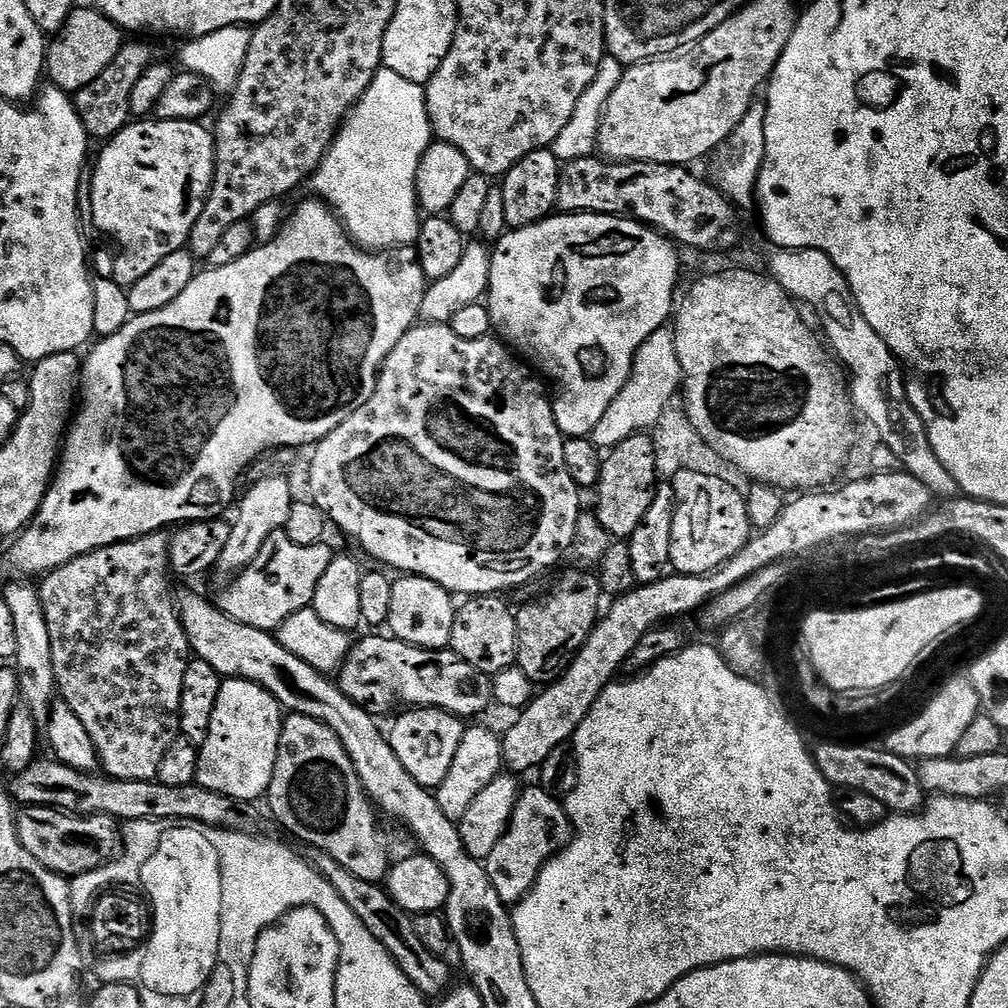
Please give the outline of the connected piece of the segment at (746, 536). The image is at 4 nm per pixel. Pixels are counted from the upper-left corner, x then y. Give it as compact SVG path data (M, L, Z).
M682 470L677 476L671 477L670 483L676 499L676 505L672 508L670 564L679 575L706 574L710 570L722 566L722 562L734 558L734 554L738 554L738 550L747 546L754 529L746 514L744 496L736 493L737 489L733 485L722 482L722 478L710 478L710 474L698 474L694 470Z

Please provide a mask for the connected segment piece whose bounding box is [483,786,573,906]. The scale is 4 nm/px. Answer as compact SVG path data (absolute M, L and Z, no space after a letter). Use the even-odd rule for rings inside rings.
M539 786L525 787L521 791L516 798L507 832L498 842L498 846L490 850L487 860L483 861L486 874L494 890L498 890L498 898L502 898L504 905L515 906L524 899L540 869L547 860L551 860L572 841L572 834L572 823L568 820L565 805L555 795Z

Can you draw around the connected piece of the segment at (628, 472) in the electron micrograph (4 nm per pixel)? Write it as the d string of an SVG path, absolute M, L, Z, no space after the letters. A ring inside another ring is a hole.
M637 434L614 446L603 457L600 466L600 483L594 489L596 508L594 515L601 528L612 538L627 538L634 534L638 522L650 510L652 493L658 487L654 446L651 435Z

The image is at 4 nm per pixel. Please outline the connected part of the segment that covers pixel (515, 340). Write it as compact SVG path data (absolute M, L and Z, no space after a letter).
M577 212L575 214L553 214L547 220L540 220L525 228L513 228L505 231L504 235L495 241L491 253L492 265L488 279L486 307L492 319L495 335L507 344L509 349L519 353L529 365L535 366L541 373L544 371L552 379L552 388L550 384L552 417L561 434L565 438L591 437L594 426L598 426L598 422L602 422L602 414L606 414L606 410L610 410L610 402L614 402L614 398L618 398L618 394L626 386L632 373L632 363L642 342L646 342L646 338L650 338L650 334L665 327L673 315L672 291L676 288L676 278L682 274L681 257L678 255L677 245L667 236L657 232L655 228L641 224L639 220L623 216L600 216L596 212Z

